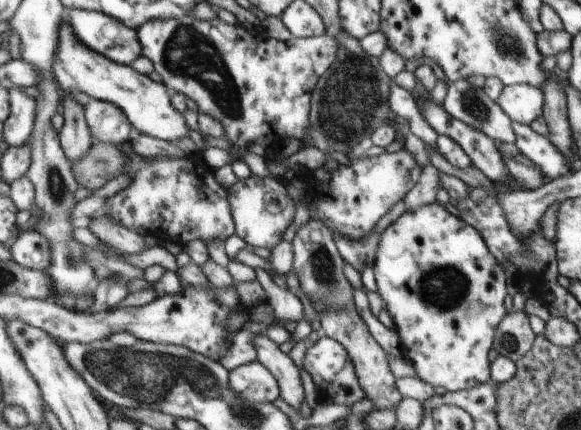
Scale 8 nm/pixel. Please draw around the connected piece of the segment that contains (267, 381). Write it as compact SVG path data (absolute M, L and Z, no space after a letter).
M258 360L231 371L230 386L235 393L242 395L248 404L273 403L280 396L280 389L273 377L273 372Z

